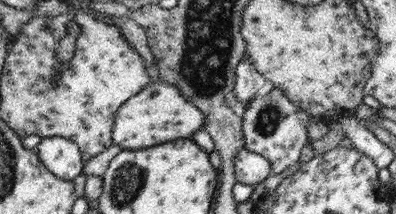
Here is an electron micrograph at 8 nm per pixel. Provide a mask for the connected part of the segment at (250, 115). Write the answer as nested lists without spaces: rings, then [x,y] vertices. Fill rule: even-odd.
[[[272,87],[264,95],[255,94],[246,103],[240,116],[244,148],[246,151],[257,153],[268,160],[270,174],[274,175],[282,173],[286,167],[290,167],[295,161],[298,161],[304,144],[310,141],[305,123],[316,120],[312,115],[298,109],[296,105],[292,105],[290,99],[286,99],[278,87]]]

